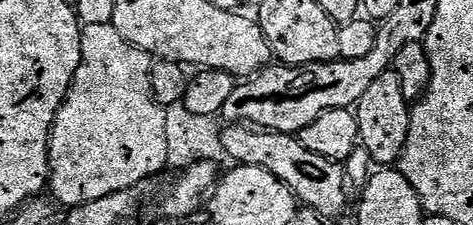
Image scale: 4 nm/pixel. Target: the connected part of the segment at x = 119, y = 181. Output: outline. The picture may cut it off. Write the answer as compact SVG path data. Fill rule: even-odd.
M110 23L104 25L82 26L83 38L81 39L81 63L77 67L77 75L73 79L71 89L67 92L67 97L63 101L63 106L59 108L59 114L55 116L55 122L51 128L51 142L49 143L49 163L51 164L51 176L49 178L49 193L52 193L61 204L66 207L93 203L93 199L105 199L105 195L113 195L117 191L131 189L134 185L139 185L142 181L154 178L163 168L168 168L167 156L169 155L168 144L166 142L166 115L167 110L156 101L151 90L151 67L153 58L144 49L133 47Z

